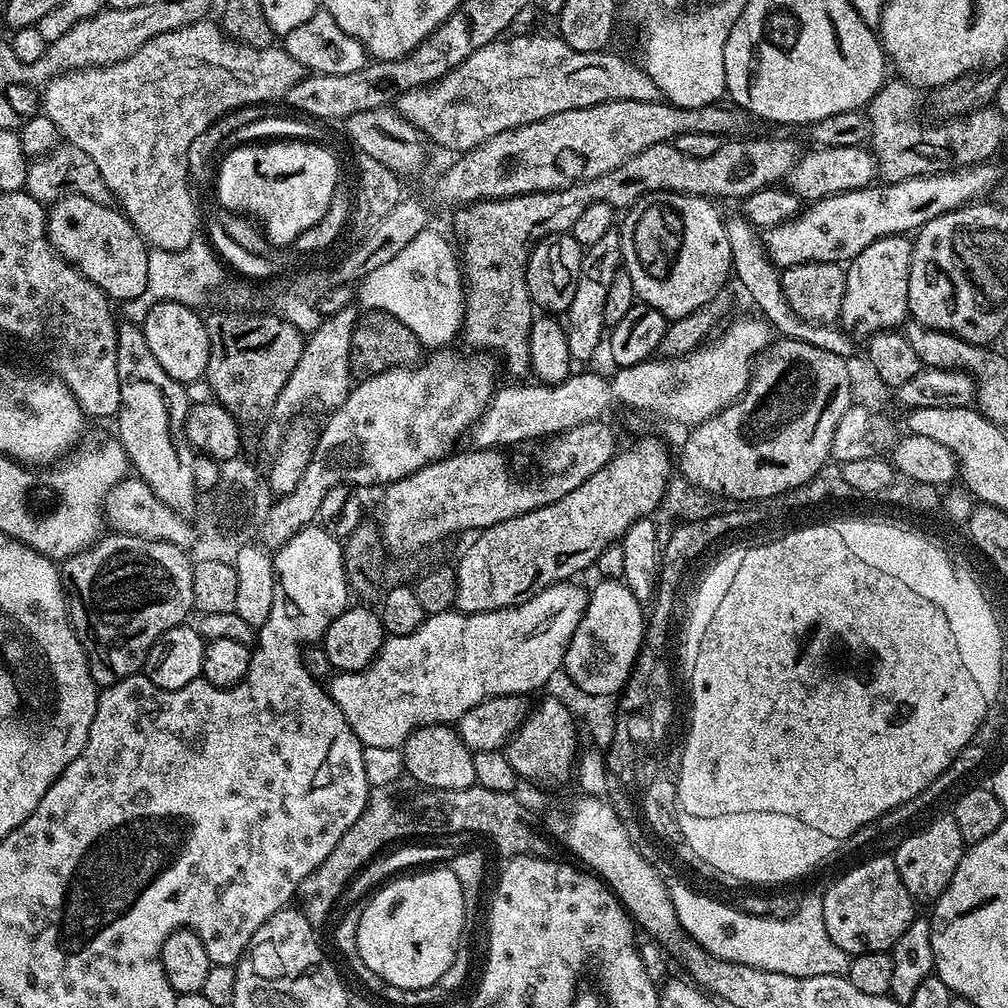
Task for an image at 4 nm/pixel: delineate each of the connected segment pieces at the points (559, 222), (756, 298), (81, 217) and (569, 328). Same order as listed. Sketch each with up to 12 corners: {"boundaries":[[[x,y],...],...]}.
{"boundaries":[[[788,136],[710,158],[655,144],[569,188],[463,205],[462,340],[530,368],[536,241],[651,192],[742,202],[787,181]],[[740,214],[726,220],[734,280],[783,339],[852,358],[843,327],[796,316],[781,269]],[[67,196],[52,251],[109,301],[146,287],[150,248],[123,211]],[[620,233],[584,248],[566,313],[573,361],[605,339],[606,294],[621,268]]]}

